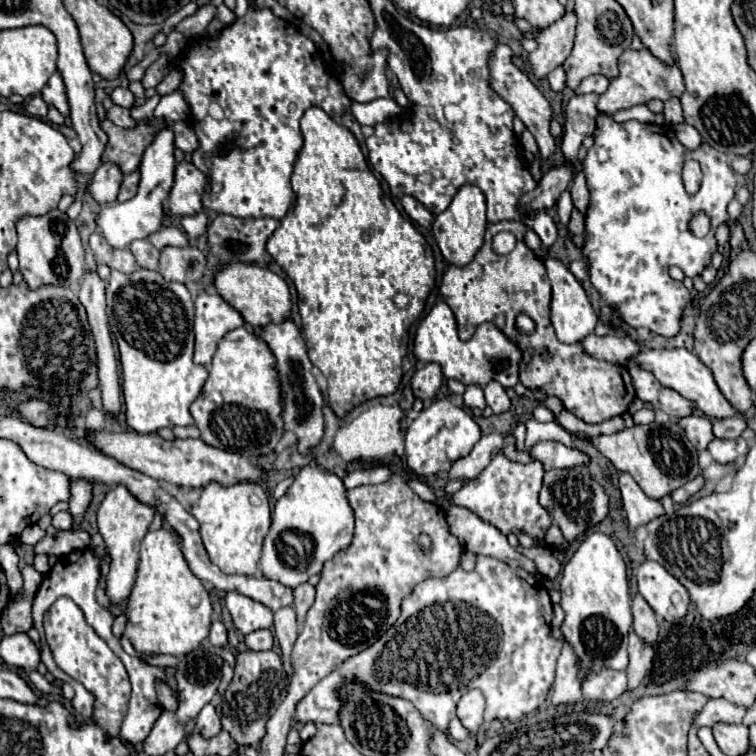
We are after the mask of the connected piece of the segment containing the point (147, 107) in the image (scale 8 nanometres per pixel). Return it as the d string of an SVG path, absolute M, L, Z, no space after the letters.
M156 94L153 97L148 98L145 104L132 108L131 115L133 118L135 118L135 120L153 118L153 112L159 103L160 97L159 94Z

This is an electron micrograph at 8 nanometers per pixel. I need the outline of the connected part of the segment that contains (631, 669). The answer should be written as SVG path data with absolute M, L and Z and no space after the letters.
M635 632L629 634L629 648L627 650L629 650L629 666L625 668L627 678L629 678L627 690L635 690L651 673L656 651L653 646L645 646L643 640Z

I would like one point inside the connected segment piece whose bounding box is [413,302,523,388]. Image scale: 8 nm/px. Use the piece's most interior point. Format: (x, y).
(489, 355)

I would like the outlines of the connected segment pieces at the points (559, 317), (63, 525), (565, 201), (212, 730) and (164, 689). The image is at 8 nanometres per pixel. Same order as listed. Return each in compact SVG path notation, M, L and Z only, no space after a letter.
M547 258L545 260L545 268L547 268L547 276L551 280L553 286L553 298L551 298L551 322L555 326L557 338L561 342L573 344L573 342L581 342L587 334L591 334L595 330L597 324L597 312L589 300L589 296L585 294L581 282L569 272L567 264L563 264L561 260L555 258Z
M59 512L59 514L53 516L53 526L57 530L69 530L71 524L73 524L73 518L71 518L69 512Z
M563 192L563 194L561 194L561 198L559 198L559 202L557 202L557 214L559 214L561 224L567 224L567 222L569 222L571 210L573 210L571 194L569 194L569 192Z
M207 704L201 714L197 716L197 730L203 734L203 738L211 738L217 736L221 732L221 720L217 716L217 710L213 704Z
M157 680L155 686L157 686L157 696L159 696L161 706L163 706L165 710L171 710L171 712L173 712L173 710L177 708L177 698L175 698L173 690L169 688L169 684L167 684L165 680Z

